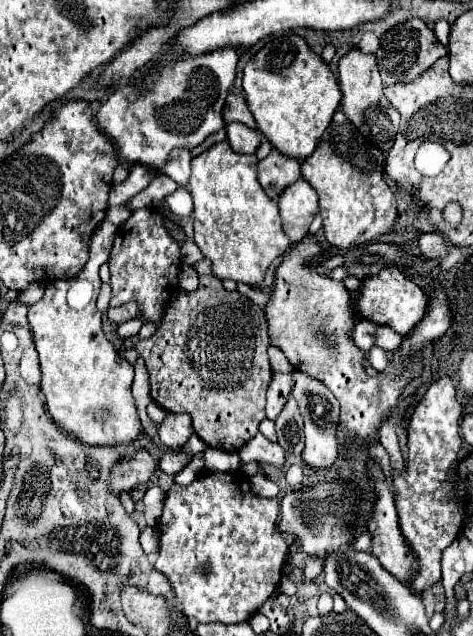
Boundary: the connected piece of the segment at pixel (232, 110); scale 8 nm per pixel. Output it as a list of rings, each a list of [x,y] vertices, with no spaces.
[[[235,93],[229,95],[227,105],[225,105],[225,121],[227,121],[227,123],[231,123],[231,121],[241,121],[241,123],[245,123],[247,127],[253,127],[253,129],[255,129],[255,119],[253,119],[253,115],[249,113],[243,95],[235,95]]]

